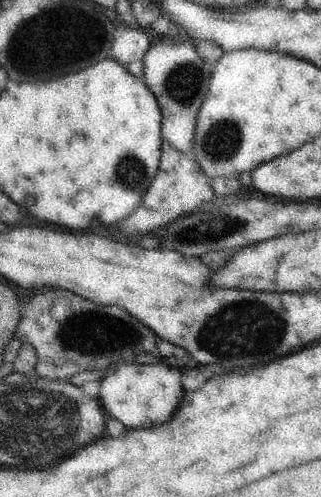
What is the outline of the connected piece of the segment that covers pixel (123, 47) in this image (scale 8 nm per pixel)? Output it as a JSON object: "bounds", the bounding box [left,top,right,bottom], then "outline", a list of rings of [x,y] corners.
{"bounds":[111,28,152,67],"outline":[[[128,28],[116,34],[111,56],[114,61],[127,67],[131,62],[142,60],[152,45],[151,40],[143,32]]]}

